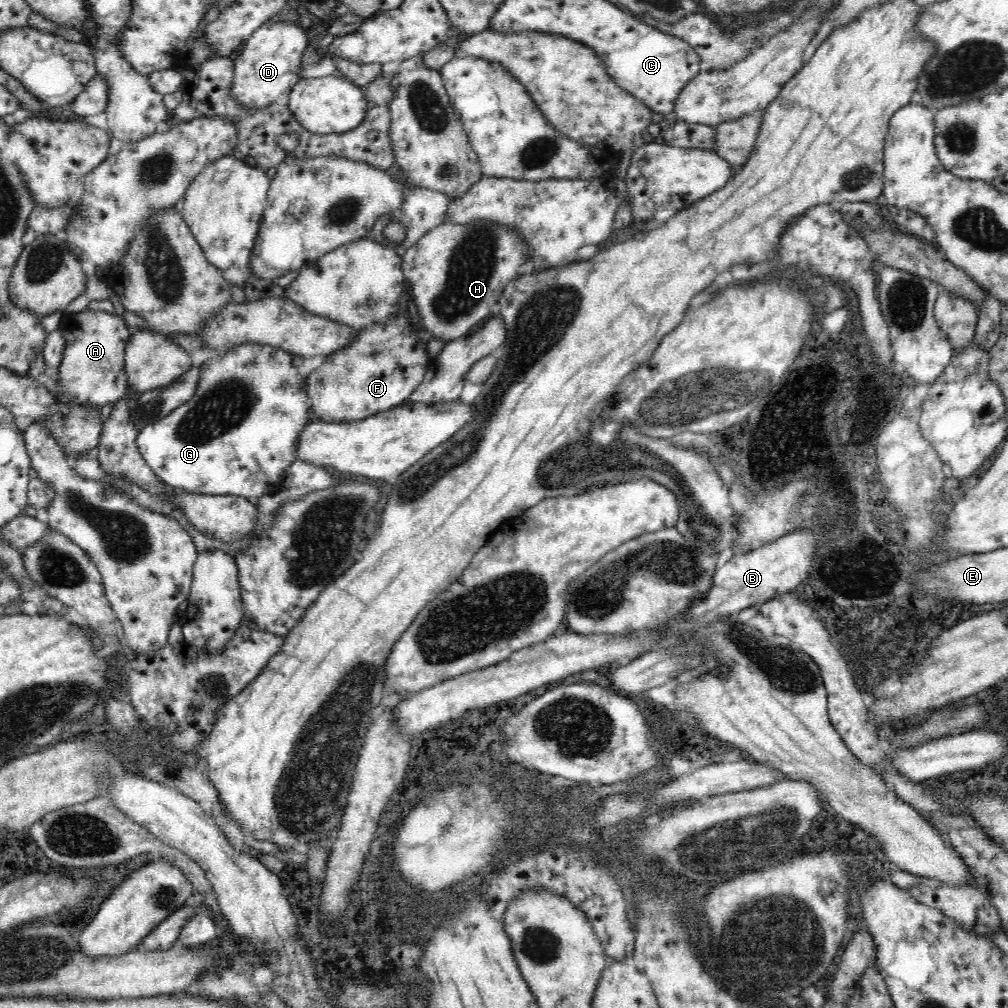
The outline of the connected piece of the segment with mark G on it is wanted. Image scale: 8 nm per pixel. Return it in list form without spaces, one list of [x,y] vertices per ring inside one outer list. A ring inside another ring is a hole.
[[[246,343],[236,345],[231,348],[219,361],[208,360],[201,365],[200,380],[196,384],[196,392],[190,402],[178,406],[174,412],[164,416],[160,420],[154,421],[150,425],[144,426],[137,434],[137,447],[144,461],[151,466],[151,470],[168,487],[176,490],[184,490],[193,494],[218,495],[218,496],[238,496],[258,501],[262,496],[275,494],[282,486],[285,473],[291,465],[298,460],[296,458],[296,448],[298,448],[298,438],[302,434],[304,427],[309,424],[308,409],[310,408],[309,396],[306,392],[306,381],[292,365],[292,354],[281,348],[270,344]]]

